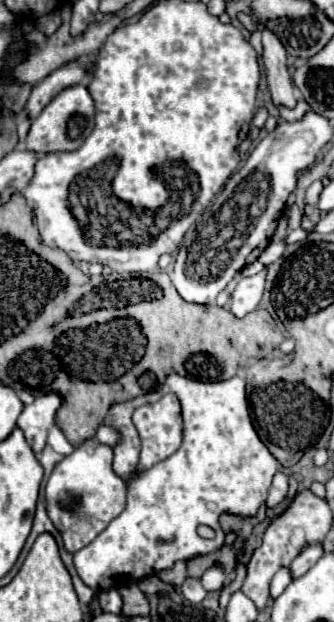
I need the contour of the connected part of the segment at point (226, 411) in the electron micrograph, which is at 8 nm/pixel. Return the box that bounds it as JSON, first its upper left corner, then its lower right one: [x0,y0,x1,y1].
[73,374,279,590]

